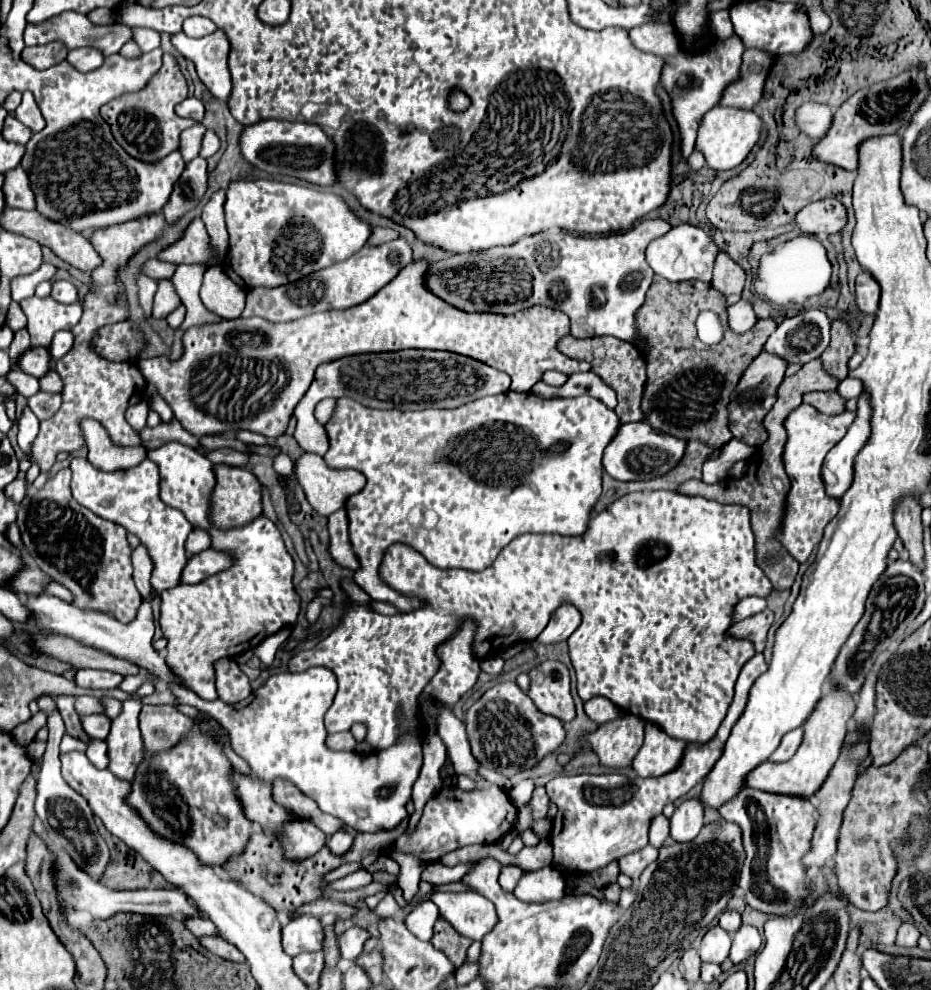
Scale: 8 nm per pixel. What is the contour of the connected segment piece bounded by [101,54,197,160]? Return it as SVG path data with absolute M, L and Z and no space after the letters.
M163 54L163 66L139 92L123 94L101 108L103 120L111 126L115 140L131 154L143 160L159 160L179 148L179 134L195 126L195 120L185 120L175 114L175 106L187 98L187 82L171 54Z

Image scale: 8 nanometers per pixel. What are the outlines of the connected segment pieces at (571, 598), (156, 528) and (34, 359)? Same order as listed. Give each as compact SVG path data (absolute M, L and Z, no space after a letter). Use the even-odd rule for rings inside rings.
M655 490L655 492L633 492L633 494L627 494L619 500L615 500L613 504L609 504L603 512L599 512L597 516L593 516L589 520L589 526L585 530L585 534L581 536L561 536L561 534L523 534L523 536L517 536L515 540L511 540L501 552L499 552L499 558L489 566L485 568L483 572L471 572L471 570L461 570L461 568L451 568L451 570L441 570L433 564L429 564L423 554L415 552L411 546L407 544L401 544L401 542L395 542L387 548L385 556L383 556L383 562L379 566L379 576L381 580L393 588L395 592L403 594L403 596L409 596L409 598L417 598L421 600L421 606L407 612L407 614L395 614L395 616L383 616L383 614L377 614L369 604L373 602L367 592L357 584L353 582L353 578L341 578L341 588L343 592L347 594L347 604L345 604L345 612L343 616L339 618L339 624L333 628L333 632L319 640L315 648L311 650L303 650L299 654L295 654L289 664L287 664L287 670L292 673L303 672L311 666L325 666L329 670L335 672L337 680L339 680L339 690L337 690L337 696L329 708L329 712L325 714L325 728L329 734L333 732L343 732L343 730L349 730L355 722L363 722L367 724L369 732L367 732L367 742L373 744L373 748L377 750L383 750L387 746L393 746L401 734L405 732L413 732L415 736L425 736L425 724L423 724L423 718L421 718L421 706L419 706L419 694L423 692L423 688L429 684L429 680L435 676L435 672L439 670L439 656L437 656L437 648L447 642L461 626L461 622L465 618L473 618L477 628L475 628L475 638L471 642L471 650L473 650L473 656L483 660L485 656L499 656L503 654L509 646L517 644L517 642L525 642L525 640L535 640L539 634L541 634L541 628L547 626L549 622L549 616L559 608L563 606L565 602L573 604L579 612L581 612L581 618L583 622L579 625L577 630L568 638L568 649L571 662L573 662L573 668L575 668L575 674L577 674L577 692L581 696L581 700L589 700L591 696L595 694L601 694L605 698L609 698L615 706L619 706L623 712L627 714L633 714L633 716L639 716L647 722L655 722L663 732L667 732L671 738L679 738L679 740L687 740L687 742L699 742L699 744L705 744L709 742L719 724L723 722L725 714L727 714L727 708L733 700L733 686L735 686L735 680L743 668L743 664L747 660L753 658L755 650L753 650L753 644L749 640L735 640L735 638L729 638L725 632L727 628L731 626L731 614L733 614L733 606L741 600L741 598L747 598L747 596L767 596L771 592L771 582L767 580L767 576L763 574L763 570L755 564L755 538L753 538L753 532L751 532L751 524L749 524L749 508L745 506L727 506L727 504L719 504L719 502L713 502L713 500L707 500L707 498L701 498L701 496L683 496L679 492L667 492L667 490Z
M73 458L69 468L73 472L73 480L71 480L73 498L81 506L99 514L101 518L123 526L129 534L135 534L141 540L141 544L147 548L149 558L153 562L153 574L151 574L153 590L163 592L171 586L177 586L181 578L181 570L187 562L183 544L193 526L187 522L187 518L179 510L165 506L161 502L158 467L151 462L143 462L125 472L103 474L103 472L97 472L87 460Z
M29 348L21 354L17 366L19 366L19 370L23 370L35 378L41 378L49 370L49 362L51 362L51 358L49 358L47 348Z

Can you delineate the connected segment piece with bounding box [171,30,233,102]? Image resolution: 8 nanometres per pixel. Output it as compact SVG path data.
M215 30L209 36L203 38L187 38L183 32L171 36L173 46L189 60L195 62L197 74L203 80L203 84L209 88L209 92L227 102L233 82L231 74L227 68L227 58L229 58L229 40L223 30Z

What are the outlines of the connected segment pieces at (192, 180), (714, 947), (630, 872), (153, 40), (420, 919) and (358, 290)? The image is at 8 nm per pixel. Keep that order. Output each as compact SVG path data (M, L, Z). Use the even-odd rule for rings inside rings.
M197 156L195 160L191 160L179 182L175 184L169 202L163 206L163 214L167 222L175 222L177 218L181 218L187 210L195 208L201 200L201 196L207 190L207 160Z
M713 926L701 938L699 956L701 956L703 962L721 964L729 956L729 948L731 948L731 936L729 936L729 932L725 932L721 926Z
M645 846L643 850L637 850L633 854L627 854L619 860L619 868L623 874L627 874L629 878L637 880L641 876L641 872L651 864L655 862L659 856L659 850L655 846Z
M131 28L133 30L133 40L139 44L141 52L151 52L159 48L159 32L153 28Z
M421 902L407 918L405 918L405 926L407 930L417 936L423 942L429 942L433 938L433 924L439 918L439 910L433 902Z
M403 238L391 240L381 246L363 246L359 252L355 252L351 258L327 266L319 272L313 272L309 276L303 276L297 282L277 286L273 290L265 288L255 288L247 292L247 306L241 314L241 318L251 318L259 316L269 322L291 322L315 312L325 312L325 310L337 310L337 308L353 308L357 304L363 304L369 300L375 292L379 292L385 284L389 284L399 270L409 266L413 262L411 258L411 248Z

